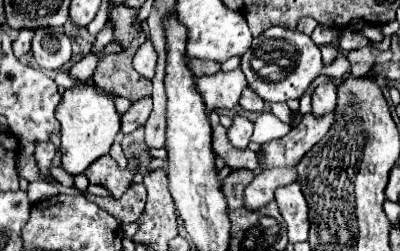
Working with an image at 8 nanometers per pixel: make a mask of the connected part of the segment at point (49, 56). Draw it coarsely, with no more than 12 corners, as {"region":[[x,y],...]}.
{"region":[[36,28],[32,54],[40,68],[60,70],[72,56],[70,38]]}

